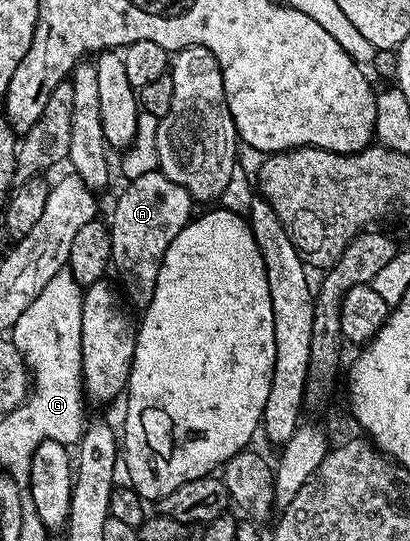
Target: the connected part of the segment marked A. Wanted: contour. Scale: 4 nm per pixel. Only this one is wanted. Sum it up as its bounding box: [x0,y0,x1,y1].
[109,169,193,312]

